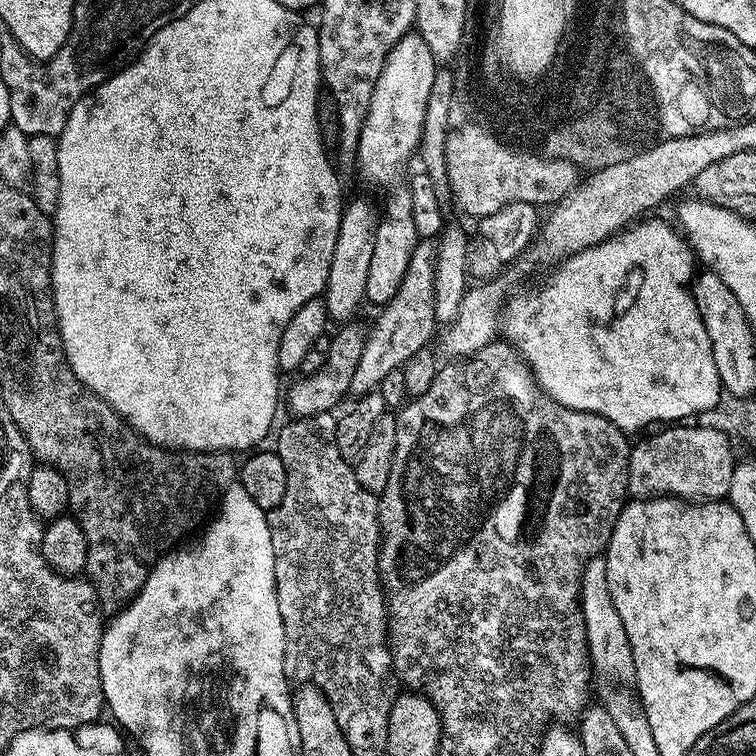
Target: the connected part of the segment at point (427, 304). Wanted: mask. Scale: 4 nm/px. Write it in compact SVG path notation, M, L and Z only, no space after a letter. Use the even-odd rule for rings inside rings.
M438 238L419 239L406 268L406 275L398 292L379 312L376 324L369 329L367 344L363 347L361 361L350 381L348 395L331 407L330 415L336 422L341 421L355 411L357 402L372 391L377 391L386 375L401 369L410 356L427 347L430 338L437 331L435 320L435 266L439 257Z

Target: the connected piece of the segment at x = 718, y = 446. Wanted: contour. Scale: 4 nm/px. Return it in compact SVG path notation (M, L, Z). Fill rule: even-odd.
M668 426L628 454L627 495L632 498L675 498L683 502L720 502L730 490L734 467L730 437L697 426Z

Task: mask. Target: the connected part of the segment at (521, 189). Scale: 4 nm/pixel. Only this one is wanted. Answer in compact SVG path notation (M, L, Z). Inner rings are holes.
M453 131L449 136L449 140L444 144L444 168L448 171L448 182L452 186L457 206L473 218L498 214L502 206L514 202L556 206L568 199L581 183L582 176L576 173L579 172L577 165L569 160L551 159L544 154L535 156L532 152L519 152L518 149L511 148L511 143L497 143L490 139L473 137L467 132Z

